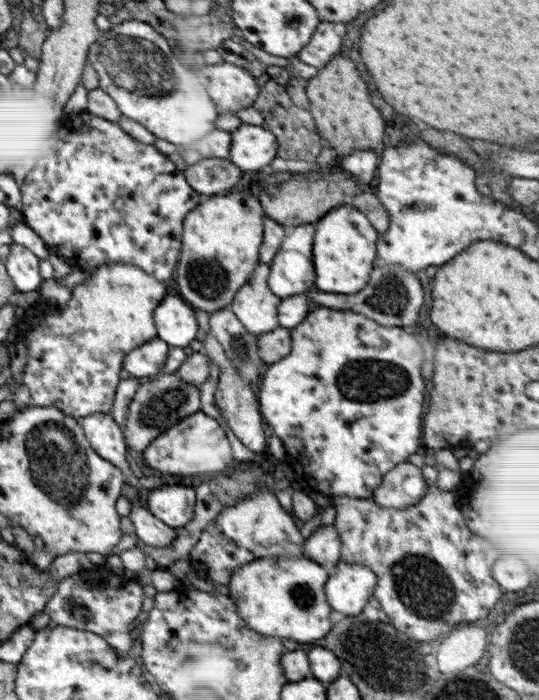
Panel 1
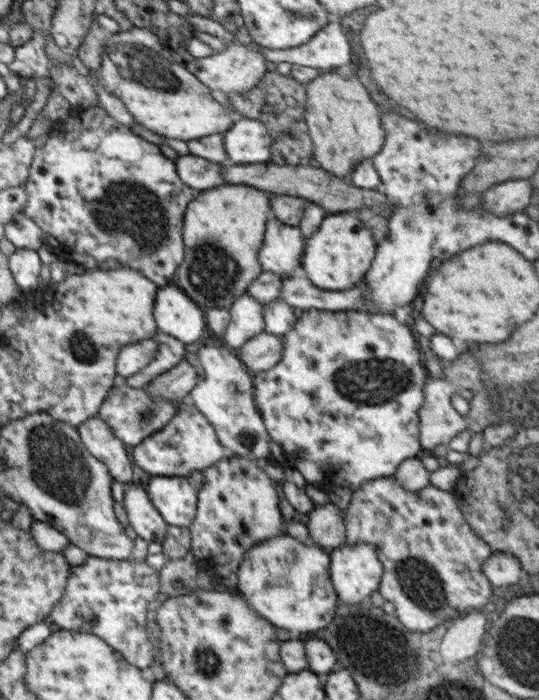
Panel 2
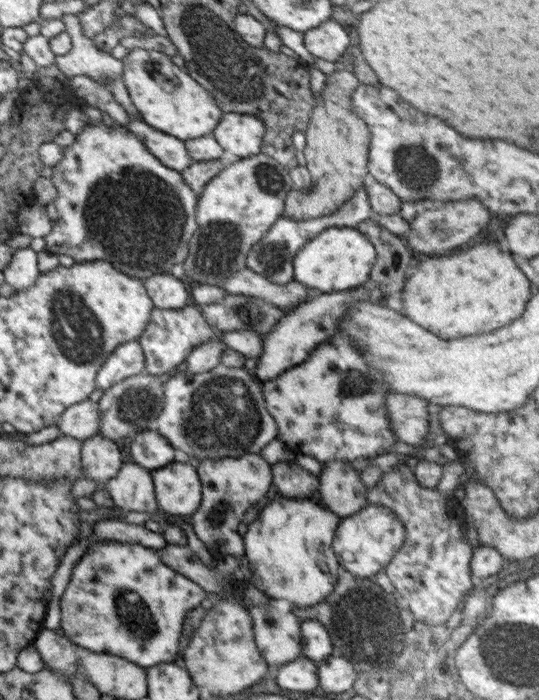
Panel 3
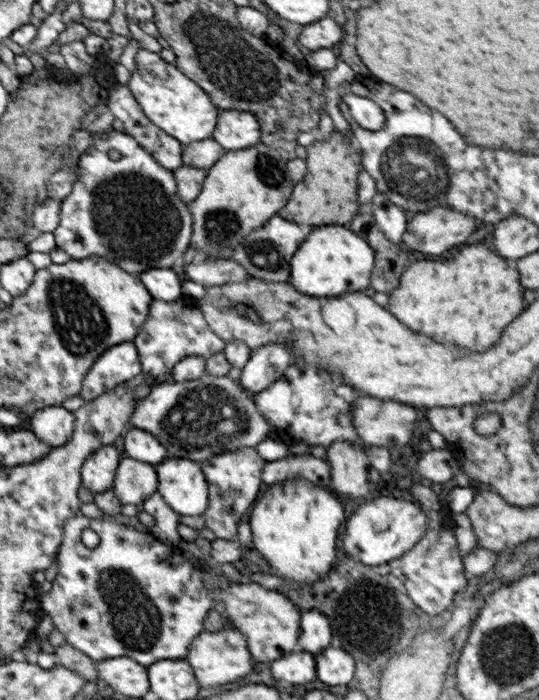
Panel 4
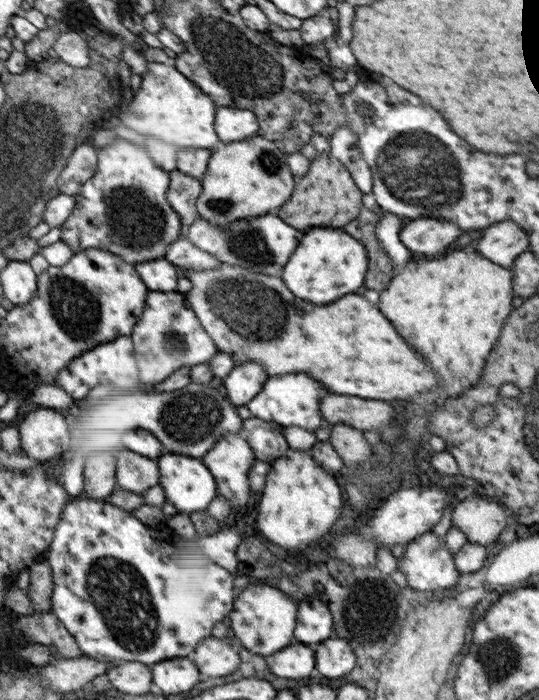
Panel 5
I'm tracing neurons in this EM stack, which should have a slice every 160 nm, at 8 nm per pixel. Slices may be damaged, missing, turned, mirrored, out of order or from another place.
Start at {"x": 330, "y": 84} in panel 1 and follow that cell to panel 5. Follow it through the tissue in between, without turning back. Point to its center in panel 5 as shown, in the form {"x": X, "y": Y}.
{"x": 327, "y": 197}

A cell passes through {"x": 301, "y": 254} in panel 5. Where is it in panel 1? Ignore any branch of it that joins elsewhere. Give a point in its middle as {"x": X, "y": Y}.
{"x": 345, "y": 245}

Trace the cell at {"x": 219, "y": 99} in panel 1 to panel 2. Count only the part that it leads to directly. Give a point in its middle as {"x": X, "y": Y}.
{"x": 238, "y": 69}

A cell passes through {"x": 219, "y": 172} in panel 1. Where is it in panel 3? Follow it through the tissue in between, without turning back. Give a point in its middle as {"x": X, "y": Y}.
{"x": 173, "y": 152}

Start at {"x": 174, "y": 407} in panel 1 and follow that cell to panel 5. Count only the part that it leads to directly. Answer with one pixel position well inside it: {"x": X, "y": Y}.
{"x": 44, "y": 436}

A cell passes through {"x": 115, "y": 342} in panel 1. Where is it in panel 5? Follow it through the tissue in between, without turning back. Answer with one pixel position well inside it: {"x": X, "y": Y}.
{"x": 95, "y": 297}

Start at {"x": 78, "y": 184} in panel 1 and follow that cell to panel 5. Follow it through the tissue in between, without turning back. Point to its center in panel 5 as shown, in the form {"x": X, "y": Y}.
{"x": 124, "y": 209}

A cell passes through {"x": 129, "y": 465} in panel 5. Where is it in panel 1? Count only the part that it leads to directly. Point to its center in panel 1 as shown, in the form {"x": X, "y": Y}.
{"x": 153, "y": 532}

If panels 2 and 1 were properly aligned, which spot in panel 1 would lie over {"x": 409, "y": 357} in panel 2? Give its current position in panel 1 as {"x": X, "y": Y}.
{"x": 409, "y": 357}

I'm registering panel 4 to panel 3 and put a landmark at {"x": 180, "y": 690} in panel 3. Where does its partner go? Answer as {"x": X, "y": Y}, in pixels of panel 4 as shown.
{"x": 180, "y": 690}

